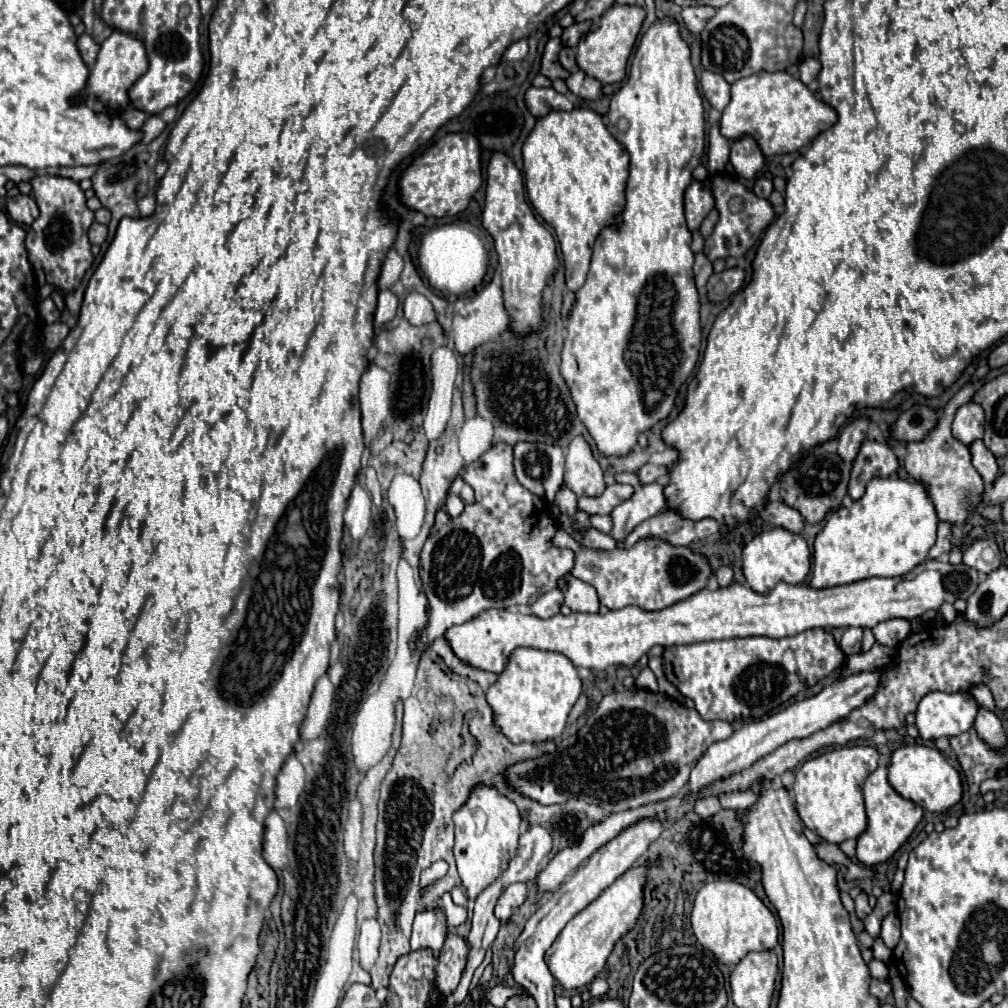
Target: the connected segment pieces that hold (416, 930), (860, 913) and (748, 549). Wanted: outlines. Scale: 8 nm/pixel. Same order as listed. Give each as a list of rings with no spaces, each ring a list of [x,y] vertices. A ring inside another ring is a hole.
[[[442,910],[416,914],[410,938],[411,951],[432,948],[434,952],[438,952],[446,938],[444,928],[446,928],[446,916]]]
[[[862,892],[862,894],[860,894],[860,896],[858,896],[854,902],[856,902],[856,908],[854,908],[856,916],[858,916],[860,920],[864,920],[864,918],[866,918],[866,916],[872,912],[872,908],[868,906],[868,898],[866,898],[866,894]]]
[[[772,528],[758,534],[742,550],[742,568],[746,582],[758,594],[768,594],[778,582],[802,584],[810,574],[810,550],[800,534],[788,534],[788,530]]]

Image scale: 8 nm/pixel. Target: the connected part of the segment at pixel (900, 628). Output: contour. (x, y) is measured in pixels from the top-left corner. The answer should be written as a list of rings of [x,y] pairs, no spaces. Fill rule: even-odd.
[[[894,618],[888,622],[880,622],[872,628],[876,642],[882,646],[898,646],[910,634],[910,622],[902,618]]]

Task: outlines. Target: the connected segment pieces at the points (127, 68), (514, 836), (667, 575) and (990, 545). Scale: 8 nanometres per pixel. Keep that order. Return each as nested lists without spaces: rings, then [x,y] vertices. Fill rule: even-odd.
[[[114,30],[112,36],[108,36],[102,46],[100,46],[100,54],[96,58],[96,66],[90,72],[88,78],[88,86],[84,90],[84,100],[88,96],[98,96],[100,102],[112,110],[112,112],[122,112],[124,108],[128,108],[130,98],[128,98],[128,90],[132,88],[132,84],[148,70],[148,56],[146,56],[146,46],[142,40],[122,32],[122,30]]]
[[[478,786],[472,790],[466,806],[462,806],[454,814],[454,824],[454,858],[458,874],[466,888],[468,900],[474,900],[476,894],[490,886],[504,872],[504,866],[508,866],[508,858],[512,858],[512,850],[516,850],[516,842],[520,836],[520,814],[518,808],[508,798],[500,796],[496,788]]]
[[[560,528],[560,534],[556,534],[556,546],[568,546],[570,550],[574,550],[576,562],[570,572],[576,578],[592,584],[600,596],[600,604],[604,604],[606,608],[638,606],[646,608],[648,612],[656,612],[696,594],[712,576],[708,560],[702,554],[694,554],[686,546],[670,546],[660,538],[640,540],[630,550],[616,548],[612,552],[604,552],[580,548],[580,544]]]
[[[978,540],[974,542],[962,556],[964,564],[978,570],[982,576],[988,576],[992,570],[1000,568],[1002,564],[1002,556],[1000,556],[1000,548],[994,540]]]

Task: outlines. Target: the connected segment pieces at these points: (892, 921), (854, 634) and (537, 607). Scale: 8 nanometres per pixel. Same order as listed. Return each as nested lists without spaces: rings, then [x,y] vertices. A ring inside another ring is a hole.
[[[890,912],[890,914],[884,918],[880,936],[882,936],[882,940],[884,940],[884,944],[886,944],[888,948],[894,948],[894,946],[898,944],[898,940],[900,940],[900,922],[898,922],[896,912]]]
[[[846,628],[840,638],[840,648],[846,654],[858,654],[862,644],[862,628]]]
[[[554,588],[552,592],[542,594],[534,604],[530,604],[530,610],[538,618],[552,618],[552,616],[556,616],[560,612],[562,602],[564,602],[564,596],[560,594],[558,588]]]

